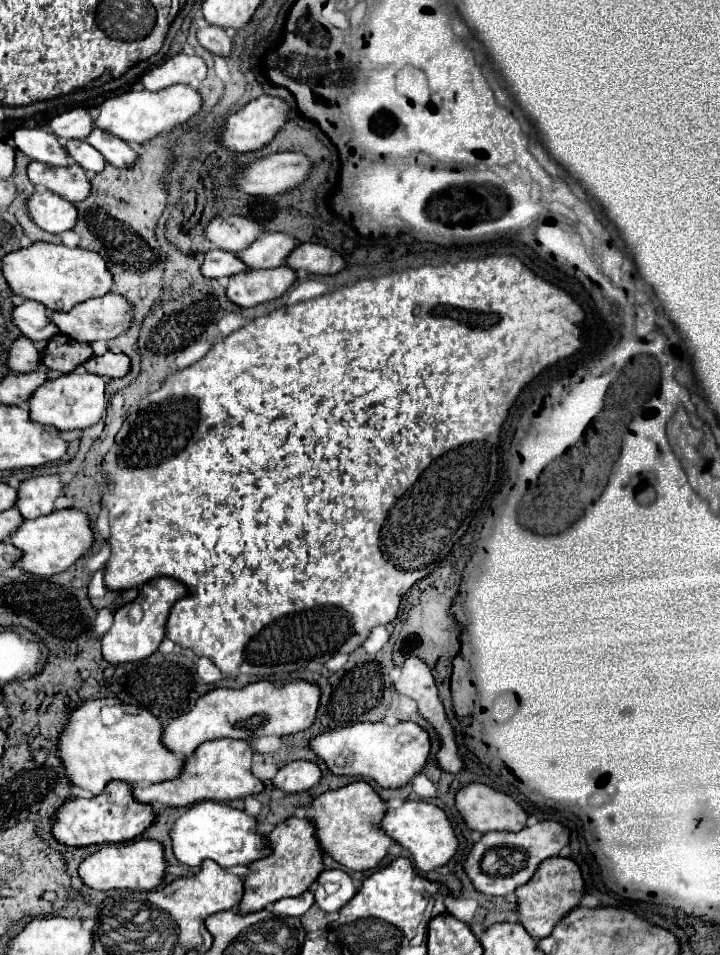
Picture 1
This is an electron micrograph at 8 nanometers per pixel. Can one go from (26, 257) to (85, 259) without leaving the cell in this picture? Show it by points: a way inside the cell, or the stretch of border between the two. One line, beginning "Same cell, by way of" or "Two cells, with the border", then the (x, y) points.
Same cell, by way of (65, 251)

